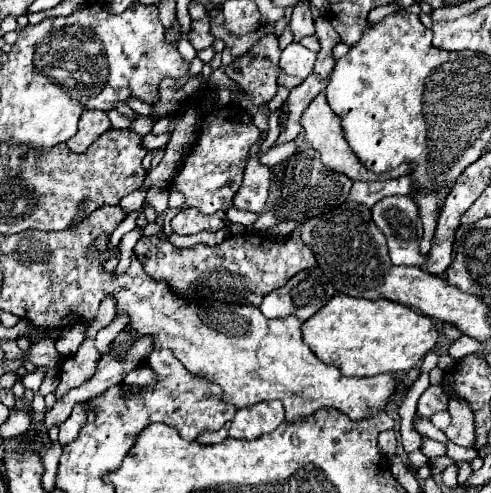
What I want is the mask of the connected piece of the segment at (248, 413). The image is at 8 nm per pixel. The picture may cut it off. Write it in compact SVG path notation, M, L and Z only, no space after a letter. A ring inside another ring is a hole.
M280 400L260 402L238 410L238 430L230 430L230 436L240 440L258 440L276 430L280 422L284 422L284 406Z

